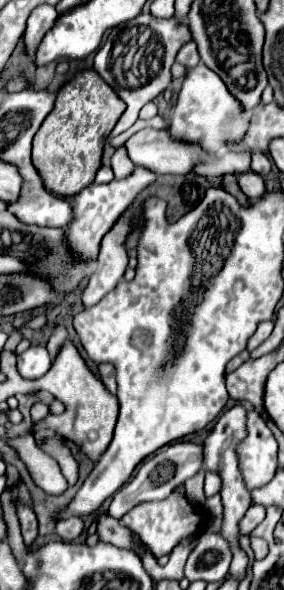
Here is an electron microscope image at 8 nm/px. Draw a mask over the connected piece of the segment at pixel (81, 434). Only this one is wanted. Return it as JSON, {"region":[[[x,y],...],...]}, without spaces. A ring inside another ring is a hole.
{"region":[[[65,342],[59,356],[55,358],[51,370],[37,380],[33,390],[47,390],[57,400],[65,404],[65,412],[59,415],[49,415],[39,424],[32,425],[31,430],[36,432],[42,429],[52,429],[71,440],[93,464],[101,458],[101,454],[107,450],[107,446],[113,440],[113,428],[117,422],[119,404],[113,394],[109,394],[107,388],[103,388],[101,380],[91,374],[83,358],[79,356],[77,348],[71,342]]]}

